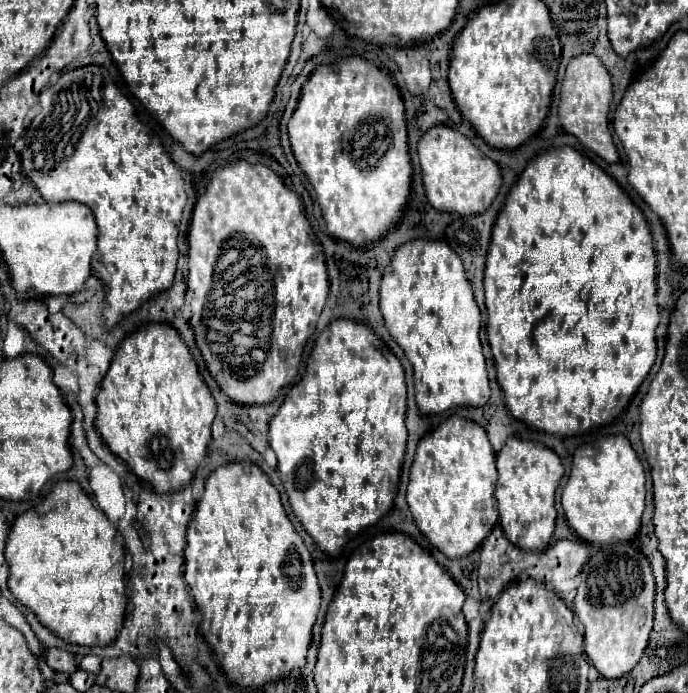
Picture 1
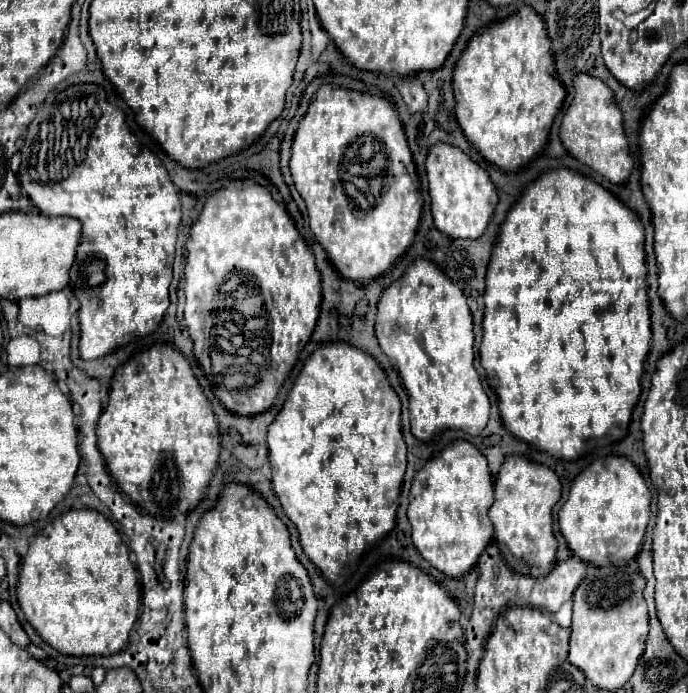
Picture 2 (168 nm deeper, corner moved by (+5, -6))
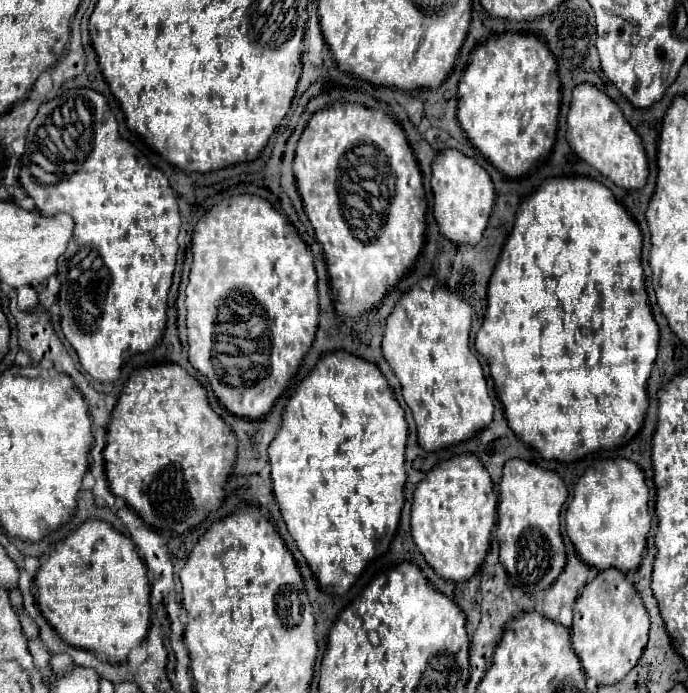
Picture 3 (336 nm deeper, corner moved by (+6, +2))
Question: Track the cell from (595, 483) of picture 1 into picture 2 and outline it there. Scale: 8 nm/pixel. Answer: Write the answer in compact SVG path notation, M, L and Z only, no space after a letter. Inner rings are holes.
M605 456L591 462L573 480L569 498L559 510L559 526L573 554L597 566L635 558L649 522L651 492L635 464L625 456Z

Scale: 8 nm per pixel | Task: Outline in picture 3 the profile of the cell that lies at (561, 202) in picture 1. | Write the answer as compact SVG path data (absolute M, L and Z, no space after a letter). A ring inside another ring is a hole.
M584 176L572 178L548 178L532 196L528 196L516 214L514 228L502 248L500 260L494 268L494 274L488 284L488 310L482 328L476 334L476 350L490 360L490 374L496 384L496 392L504 404L508 426L516 432L516 436L526 442L528 446L536 448L544 460L558 460L558 462L576 462L596 450L616 448L638 434L644 424L644 416L648 410L648 392L646 384L656 360L658 352L658 324L652 318L648 308L648 296L644 288L642 264L640 264L640 250L642 250L642 234L626 212L626 208L616 202L614 194L600 182Z

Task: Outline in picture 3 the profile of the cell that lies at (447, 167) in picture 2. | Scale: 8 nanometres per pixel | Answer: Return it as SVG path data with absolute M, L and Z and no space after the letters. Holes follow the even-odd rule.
M444 150L432 162L432 192L434 192L434 216L440 234L454 244L476 246L482 240L484 228L488 224L496 192L488 172L478 166L472 158L460 154L458 150Z

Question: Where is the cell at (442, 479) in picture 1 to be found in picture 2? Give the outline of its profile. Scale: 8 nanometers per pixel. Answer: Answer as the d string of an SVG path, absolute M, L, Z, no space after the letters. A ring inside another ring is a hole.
M453 440L415 474L407 518L419 554L439 572L459 578L471 570L493 538L487 510L493 504L493 476L485 456L467 440Z

